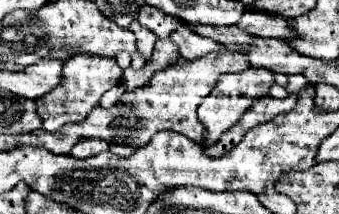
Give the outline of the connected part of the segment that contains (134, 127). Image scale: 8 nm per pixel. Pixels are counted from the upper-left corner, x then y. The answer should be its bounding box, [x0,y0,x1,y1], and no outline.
[16,46,249,154]

